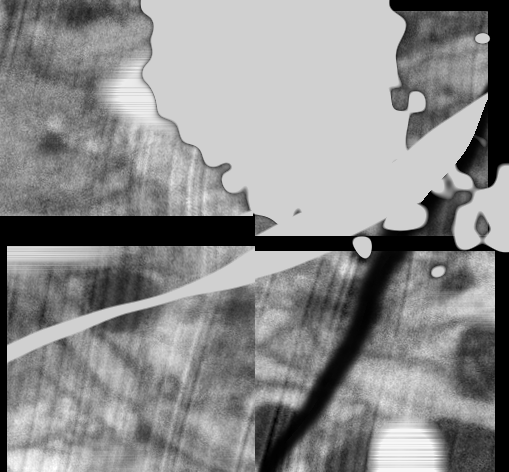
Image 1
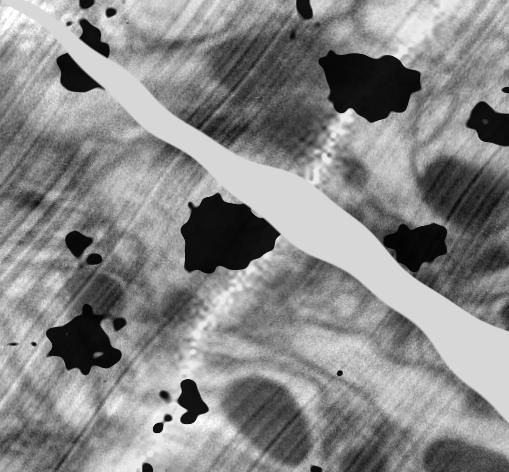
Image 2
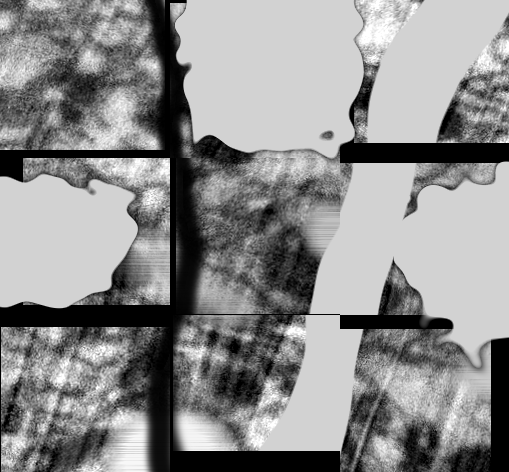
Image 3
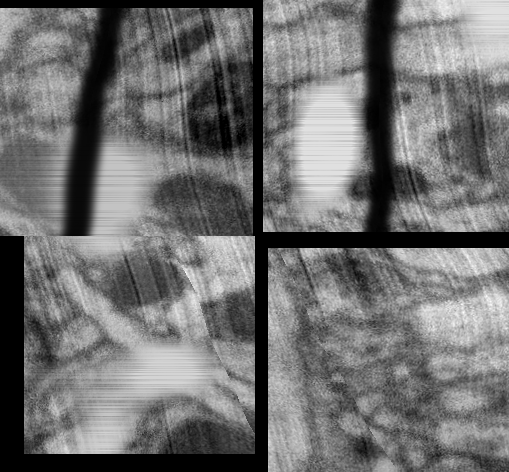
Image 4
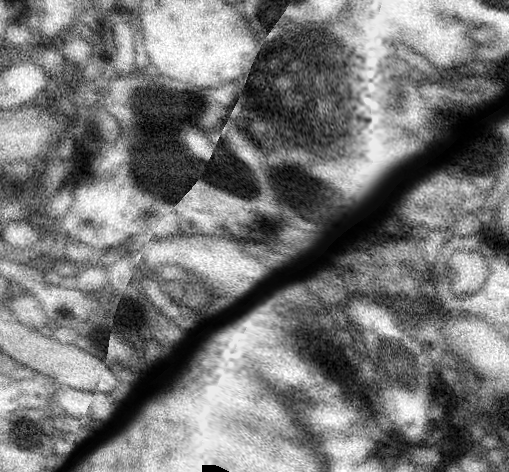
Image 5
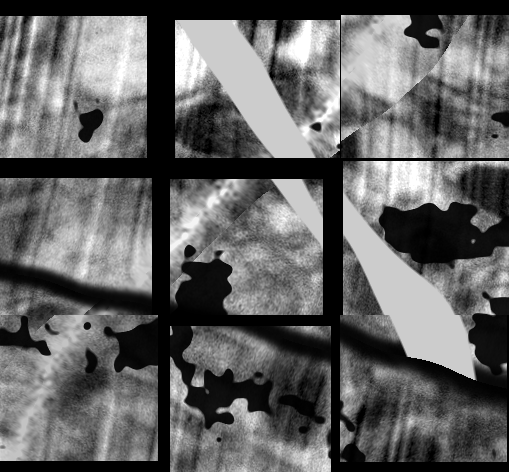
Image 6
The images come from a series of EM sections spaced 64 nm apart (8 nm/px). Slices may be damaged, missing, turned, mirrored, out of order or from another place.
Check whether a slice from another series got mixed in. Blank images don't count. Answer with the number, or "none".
none

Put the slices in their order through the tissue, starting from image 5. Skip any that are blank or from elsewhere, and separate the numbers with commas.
5, 3, 6, 2, 1, 4

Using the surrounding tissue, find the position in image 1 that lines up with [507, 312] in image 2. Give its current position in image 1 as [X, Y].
[464, 340]

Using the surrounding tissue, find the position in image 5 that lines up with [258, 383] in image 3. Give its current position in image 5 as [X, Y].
[324, 386]

